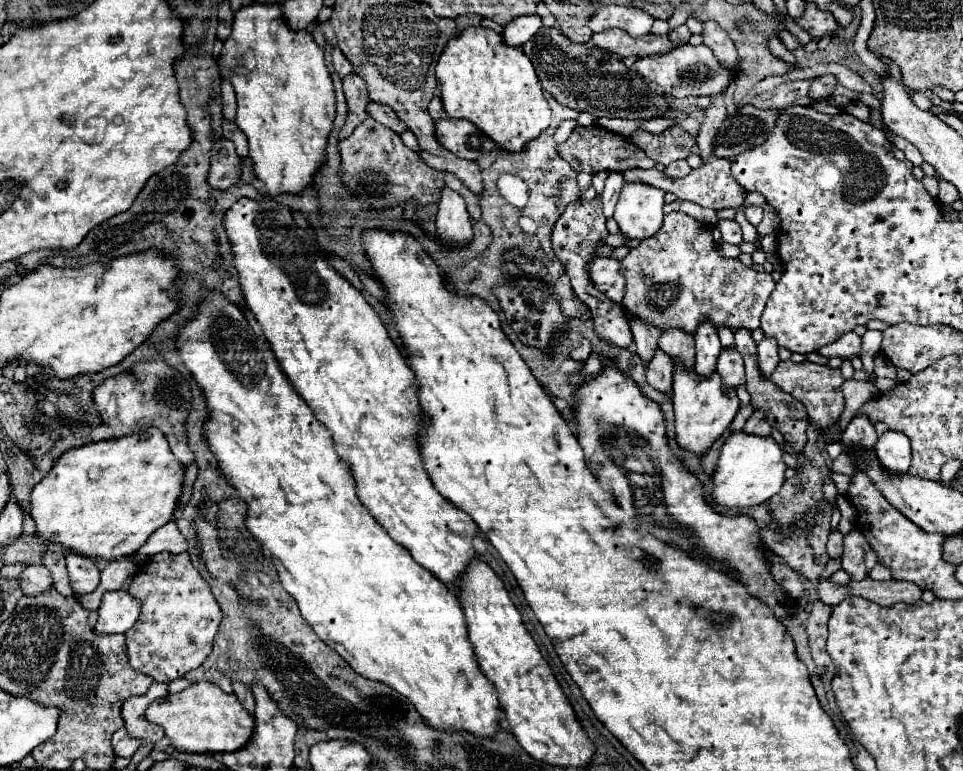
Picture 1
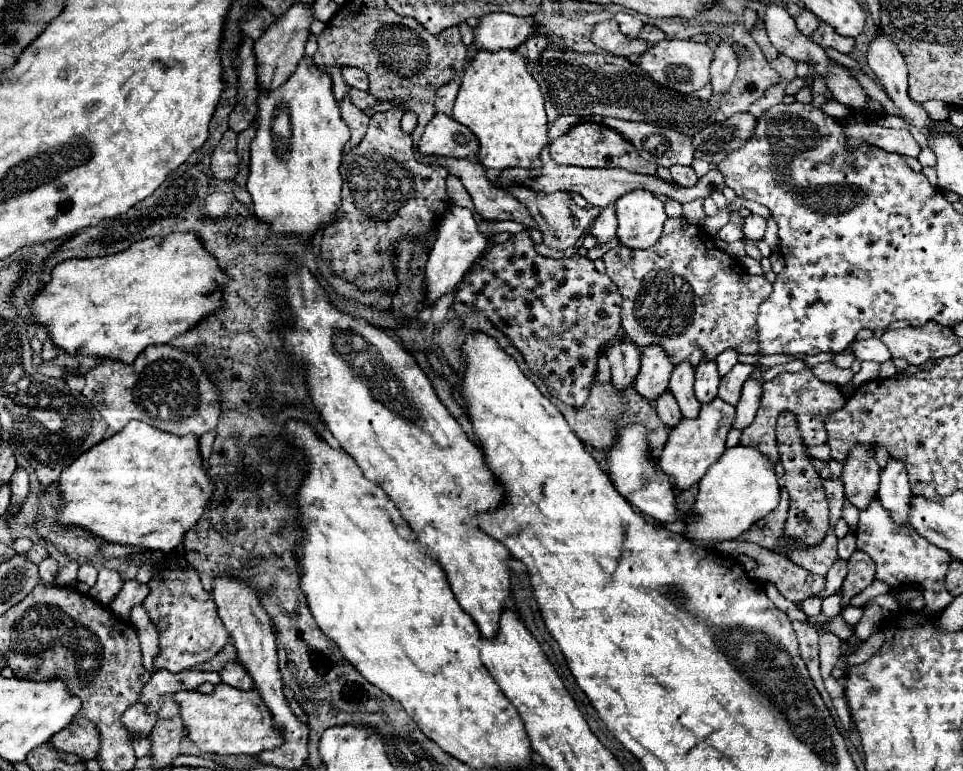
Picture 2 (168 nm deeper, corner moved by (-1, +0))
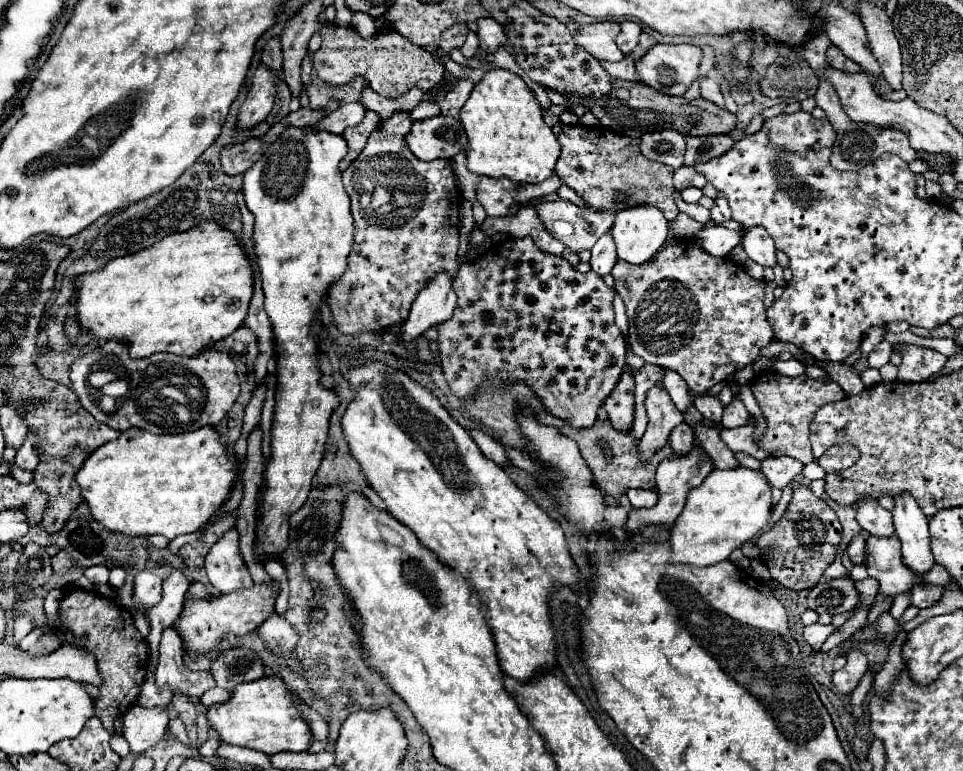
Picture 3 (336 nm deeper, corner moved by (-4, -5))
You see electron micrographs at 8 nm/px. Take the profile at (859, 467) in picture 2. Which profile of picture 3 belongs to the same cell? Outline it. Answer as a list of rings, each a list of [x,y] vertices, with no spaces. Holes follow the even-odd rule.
[[[867,496],[867,500],[859,500],[859,504],[855,504],[855,510],[857,510],[857,522],[867,534],[875,534],[875,536],[895,534],[891,524],[891,512],[885,510],[879,504],[879,500]]]

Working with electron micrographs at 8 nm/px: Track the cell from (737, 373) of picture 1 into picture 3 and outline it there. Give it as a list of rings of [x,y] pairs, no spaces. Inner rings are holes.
[[[733,396],[731,404],[725,406],[725,414],[723,414],[721,424],[725,428],[739,428],[739,426],[743,426],[747,422],[747,416],[749,416],[749,412],[747,412],[745,404],[741,402],[741,398]]]

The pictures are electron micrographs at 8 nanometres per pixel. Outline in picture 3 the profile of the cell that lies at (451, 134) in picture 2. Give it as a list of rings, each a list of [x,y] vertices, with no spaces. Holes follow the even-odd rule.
[[[435,116],[429,120],[413,122],[407,134],[407,144],[419,160],[451,160],[459,152],[467,152],[467,136],[457,118]]]

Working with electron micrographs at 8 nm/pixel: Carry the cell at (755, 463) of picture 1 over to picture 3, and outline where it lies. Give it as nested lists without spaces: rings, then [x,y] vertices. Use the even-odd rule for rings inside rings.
[[[737,466],[731,470],[713,470],[699,488],[691,490],[687,496],[687,504],[679,518],[675,520],[675,526],[671,530],[671,548],[673,556],[671,562],[681,562],[681,564],[691,564],[691,566],[711,566],[721,560],[727,560],[729,554],[751,540],[755,534],[759,534],[771,520],[771,486],[761,470],[751,470],[745,466]]]

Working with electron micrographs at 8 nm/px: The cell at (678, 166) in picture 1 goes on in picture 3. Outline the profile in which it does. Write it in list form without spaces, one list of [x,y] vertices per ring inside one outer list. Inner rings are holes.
[[[683,166],[683,168],[675,170],[675,174],[673,174],[673,186],[675,186],[677,190],[689,188],[695,174],[697,174],[697,170],[695,170],[693,166]]]

